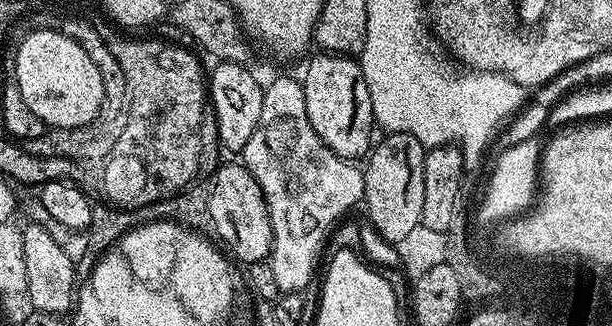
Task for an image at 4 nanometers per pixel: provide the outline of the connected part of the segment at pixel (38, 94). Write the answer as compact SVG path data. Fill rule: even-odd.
M31 31L30 35L26 36L16 55L16 81L20 85L20 93L28 109L32 109L32 113L36 113L36 117L40 117L40 121L44 121L47 128L89 127L101 116L102 104L105 101L105 87L101 74L84 49L63 31Z

